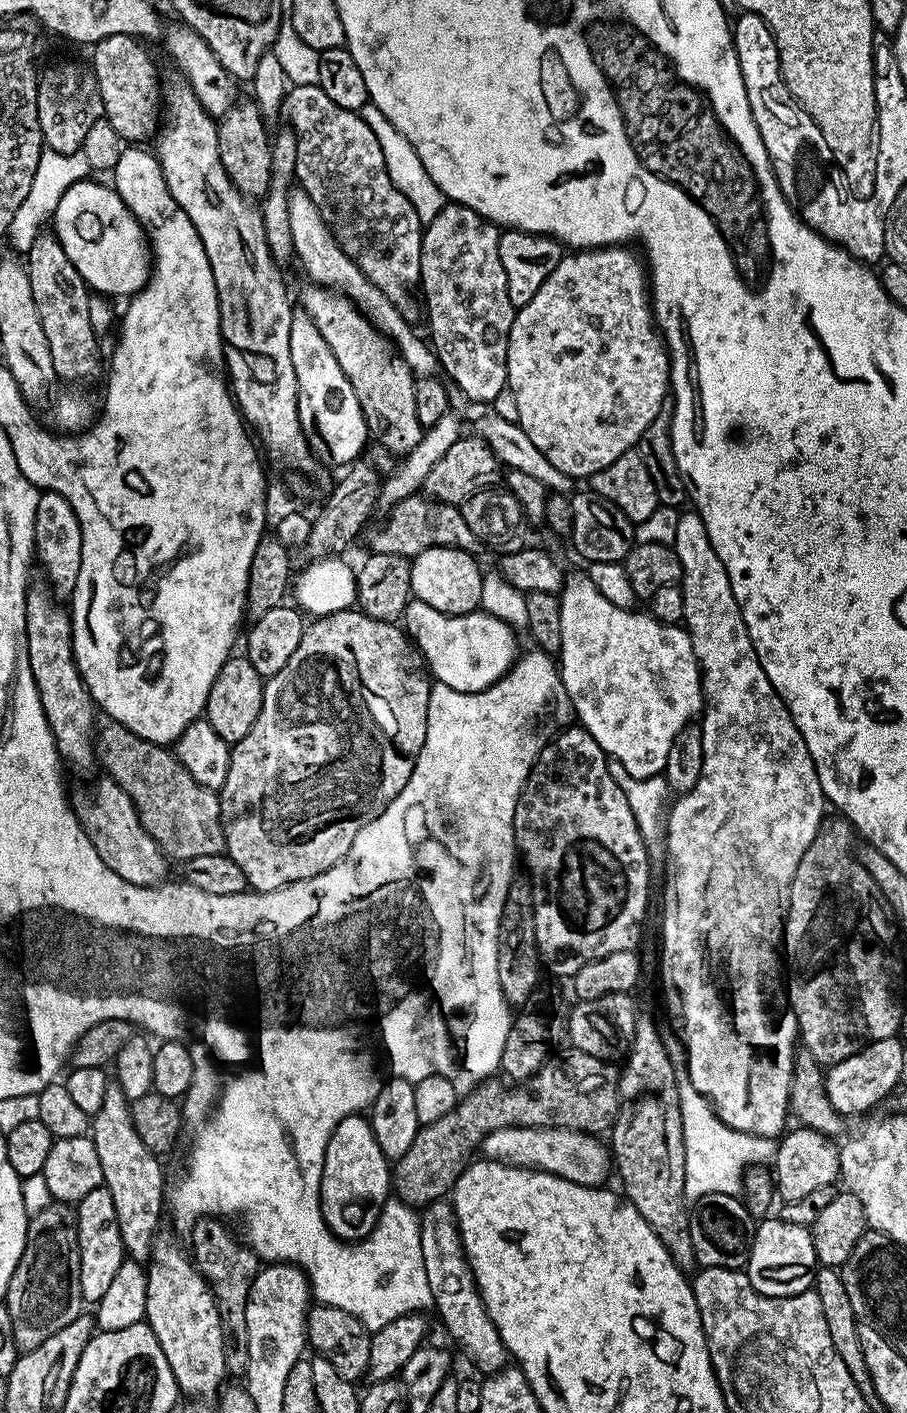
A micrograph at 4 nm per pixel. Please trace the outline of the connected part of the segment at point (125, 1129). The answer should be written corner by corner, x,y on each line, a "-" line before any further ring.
114,1082
106,1086
102,1110
98,1110
90,1120
90,1135
102,1165
102,1187
110,1190
110,1199
114,1201
114,1211
118,1214
118,1231
122,1234
127,1259
147,1261
156,1234
162,1228
160,1215
166,1212
164,1168
160,1165
161,1157
146,1150
146,1142
138,1138
130,1102
126,1094
122,1094
122,1086

